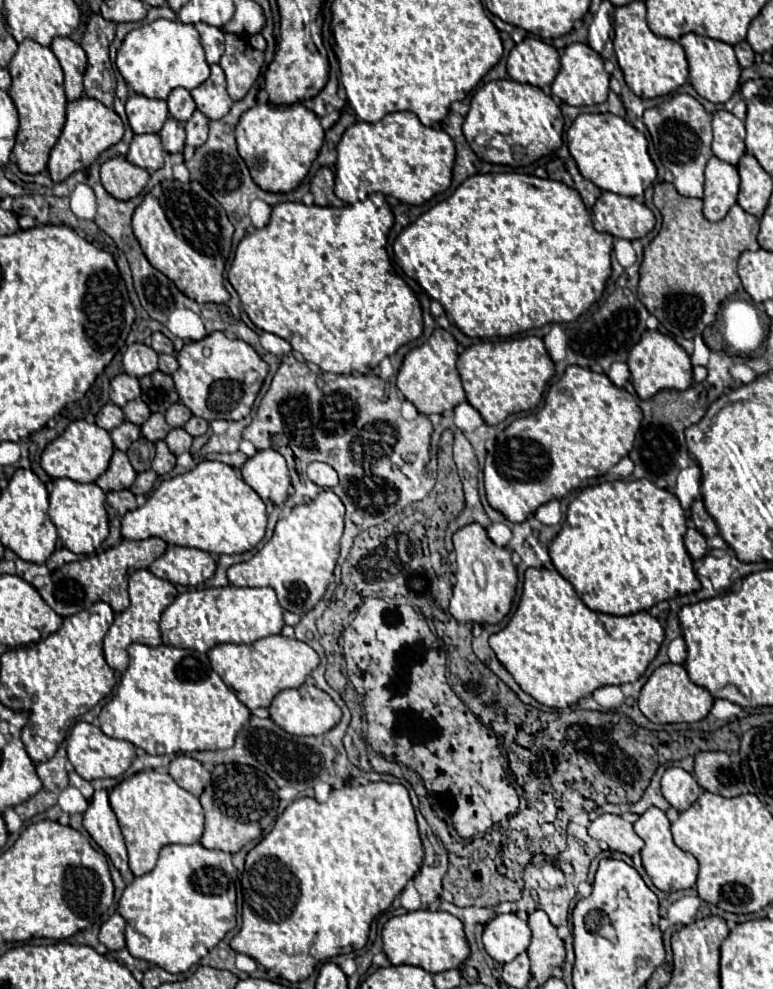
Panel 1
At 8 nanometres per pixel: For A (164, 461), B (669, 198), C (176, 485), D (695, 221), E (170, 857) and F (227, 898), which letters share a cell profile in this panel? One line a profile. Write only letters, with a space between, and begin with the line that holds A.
A
B D
C
E F

